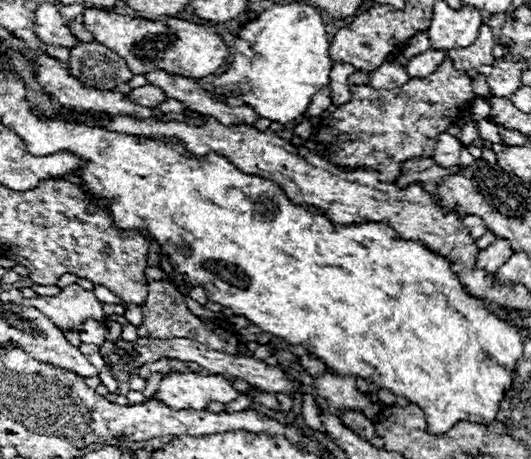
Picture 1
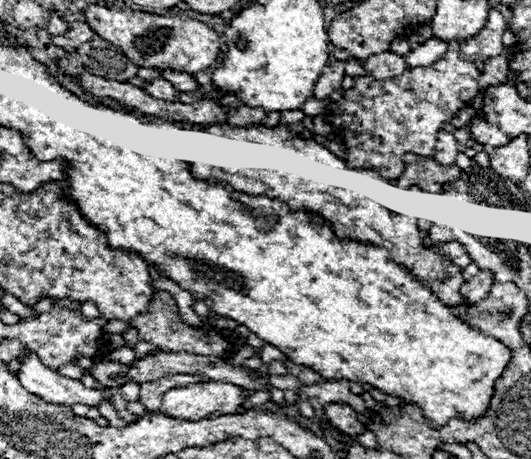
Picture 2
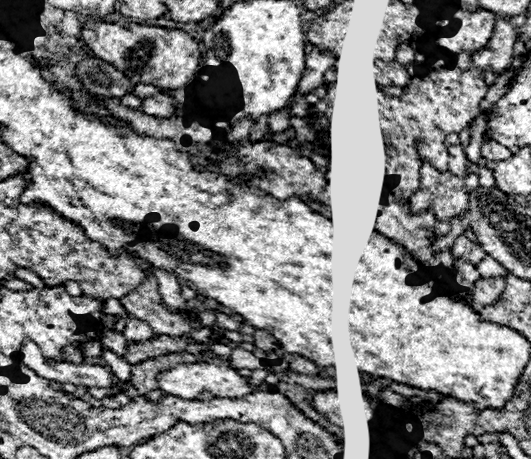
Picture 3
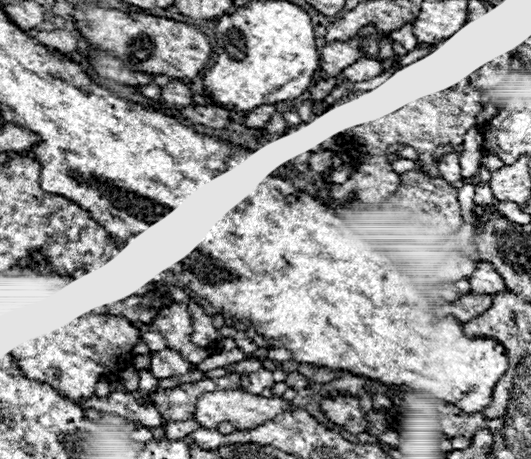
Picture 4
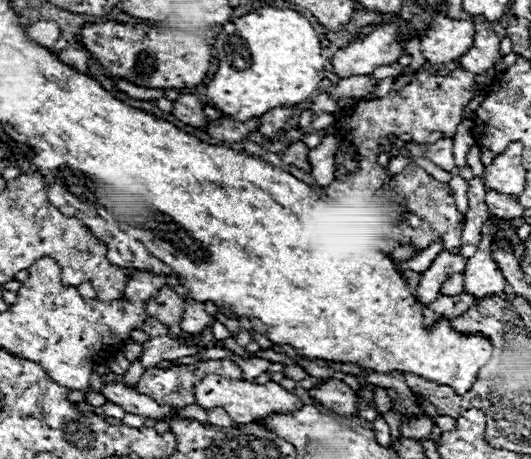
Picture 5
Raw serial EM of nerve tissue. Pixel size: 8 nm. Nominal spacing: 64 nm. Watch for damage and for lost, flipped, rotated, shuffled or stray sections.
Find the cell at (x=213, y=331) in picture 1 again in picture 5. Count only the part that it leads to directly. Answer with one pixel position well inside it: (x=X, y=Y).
(x=167, y=307)

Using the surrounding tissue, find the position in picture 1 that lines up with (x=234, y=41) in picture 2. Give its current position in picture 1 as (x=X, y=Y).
(x=239, y=52)

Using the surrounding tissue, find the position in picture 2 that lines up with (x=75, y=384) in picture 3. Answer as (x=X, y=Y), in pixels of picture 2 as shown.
(x=84, y=410)

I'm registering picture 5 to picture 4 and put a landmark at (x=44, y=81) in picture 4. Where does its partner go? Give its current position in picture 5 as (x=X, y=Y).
(x=52, y=96)

